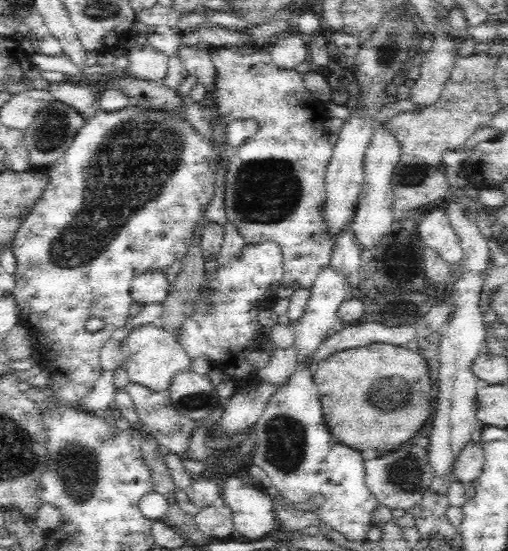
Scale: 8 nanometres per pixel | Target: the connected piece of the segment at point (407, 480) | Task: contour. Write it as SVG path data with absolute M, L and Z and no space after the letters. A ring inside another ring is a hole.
M419 445L398 447L383 457L364 461L365 486L381 506L390 508L396 513L404 513L414 505L420 504L425 489L431 485L433 468L428 462L428 451Z

